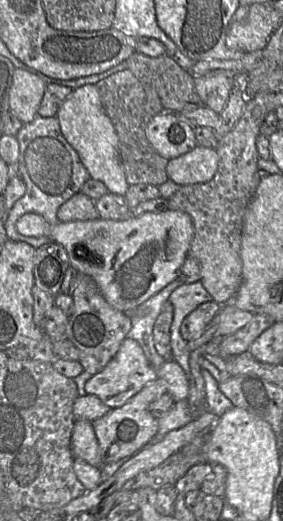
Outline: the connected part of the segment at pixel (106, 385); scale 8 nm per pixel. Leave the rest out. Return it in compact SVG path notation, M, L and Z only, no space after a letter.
M125 338L114 357L96 374L85 382L86 394L92 394L111 409L122 407L146 384L157 378L156 369L146 358L138 341Z

